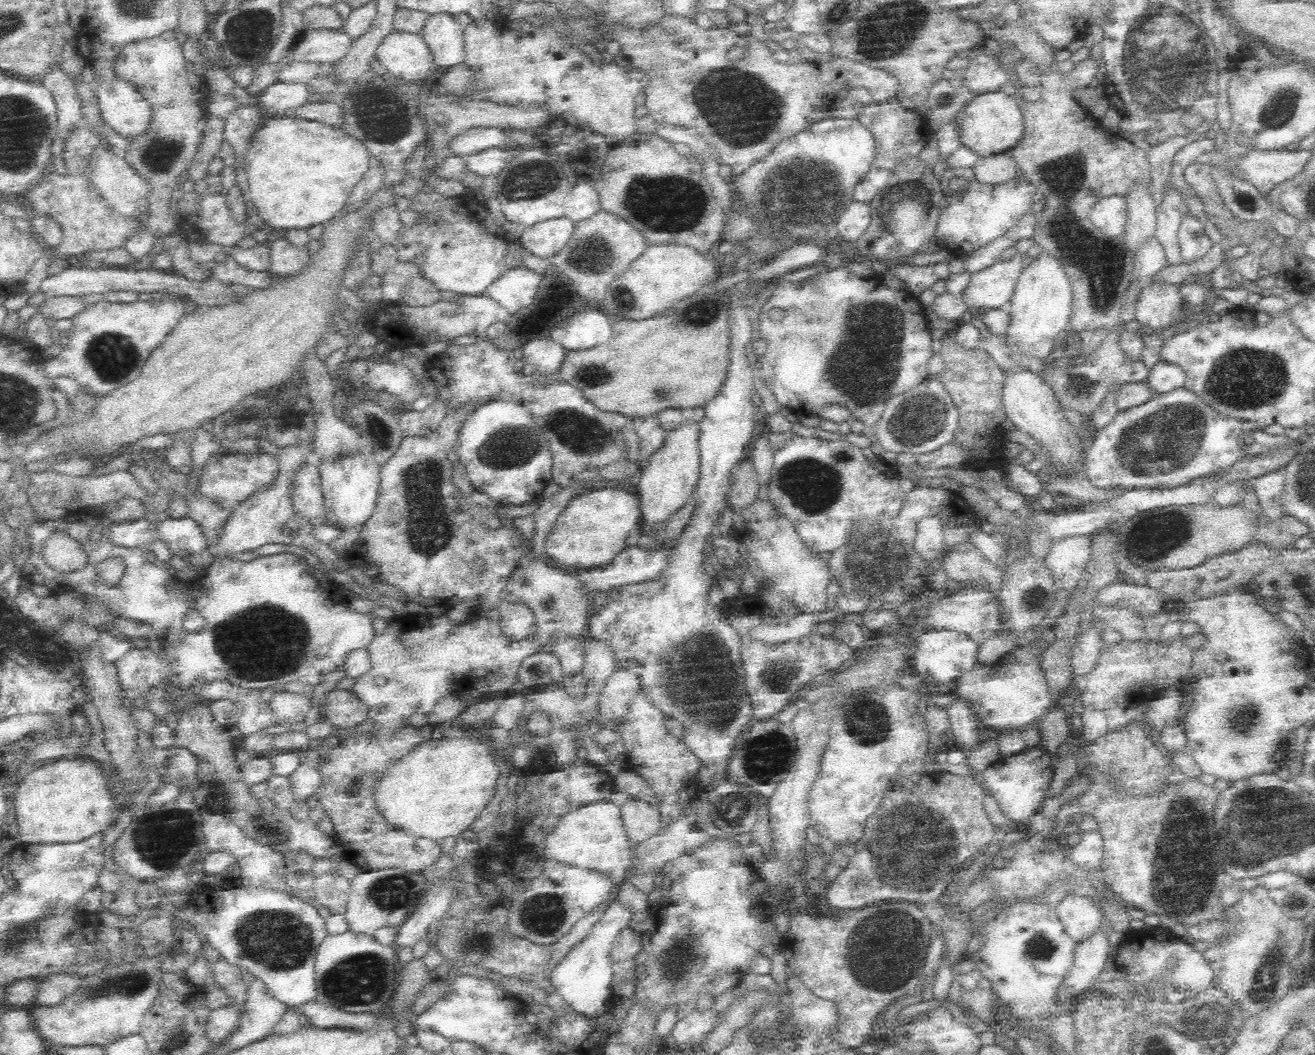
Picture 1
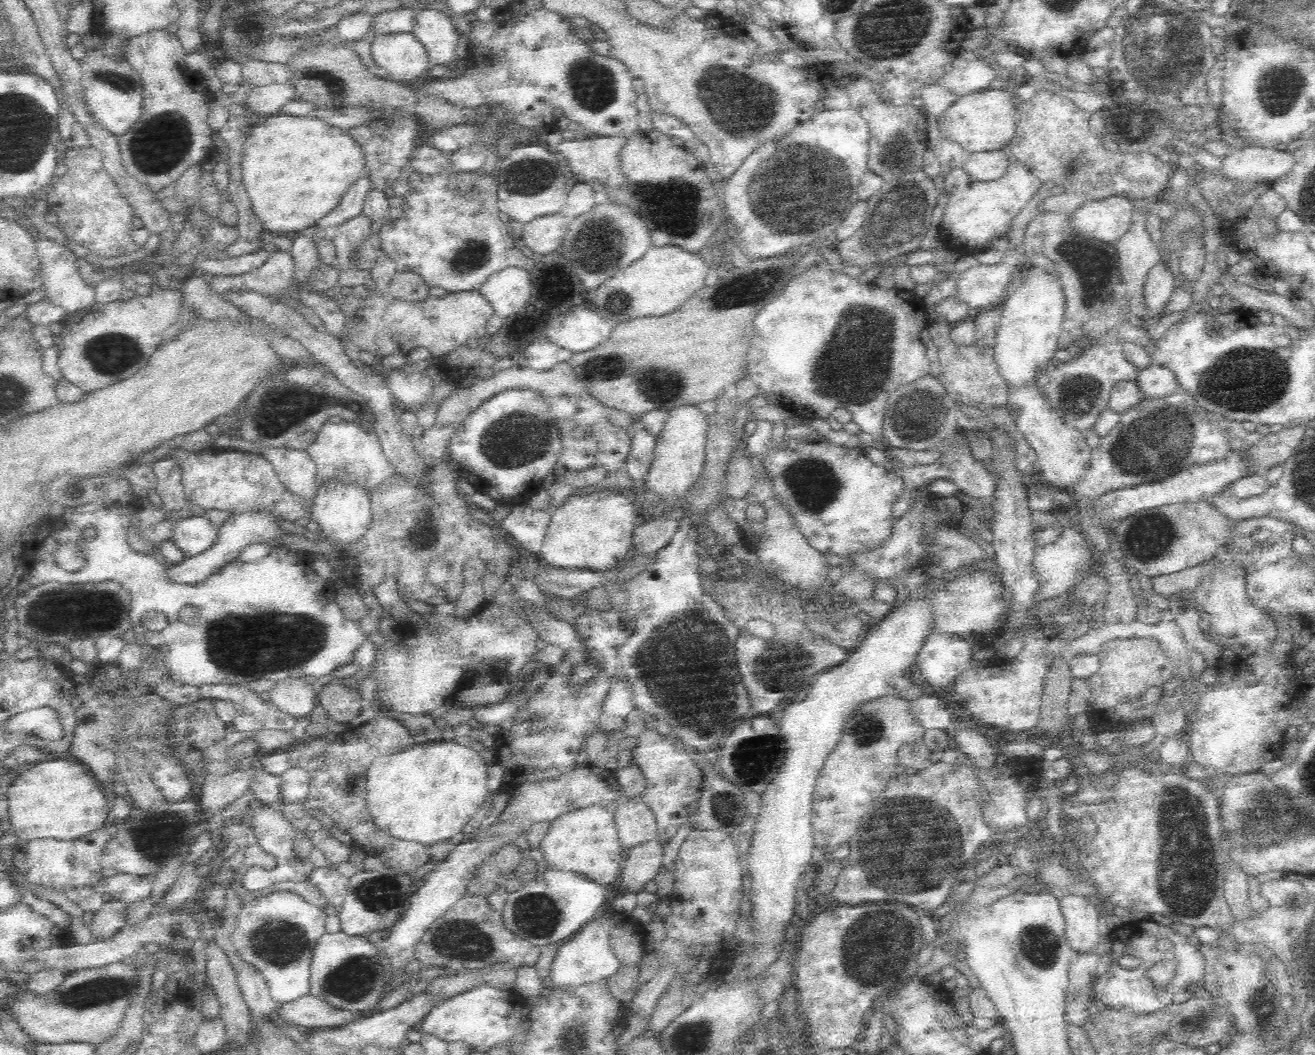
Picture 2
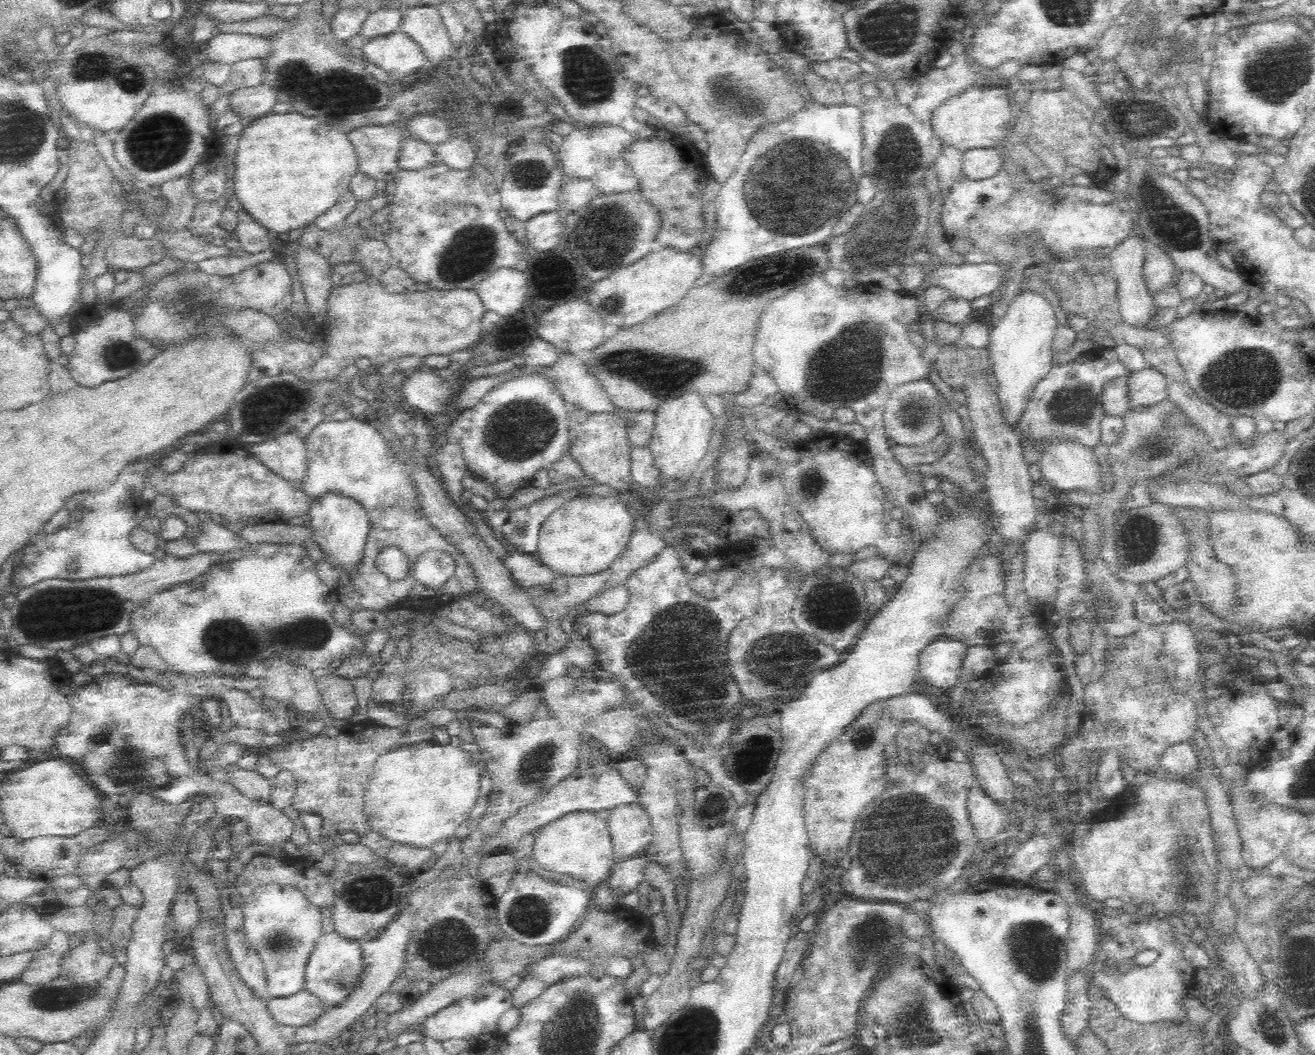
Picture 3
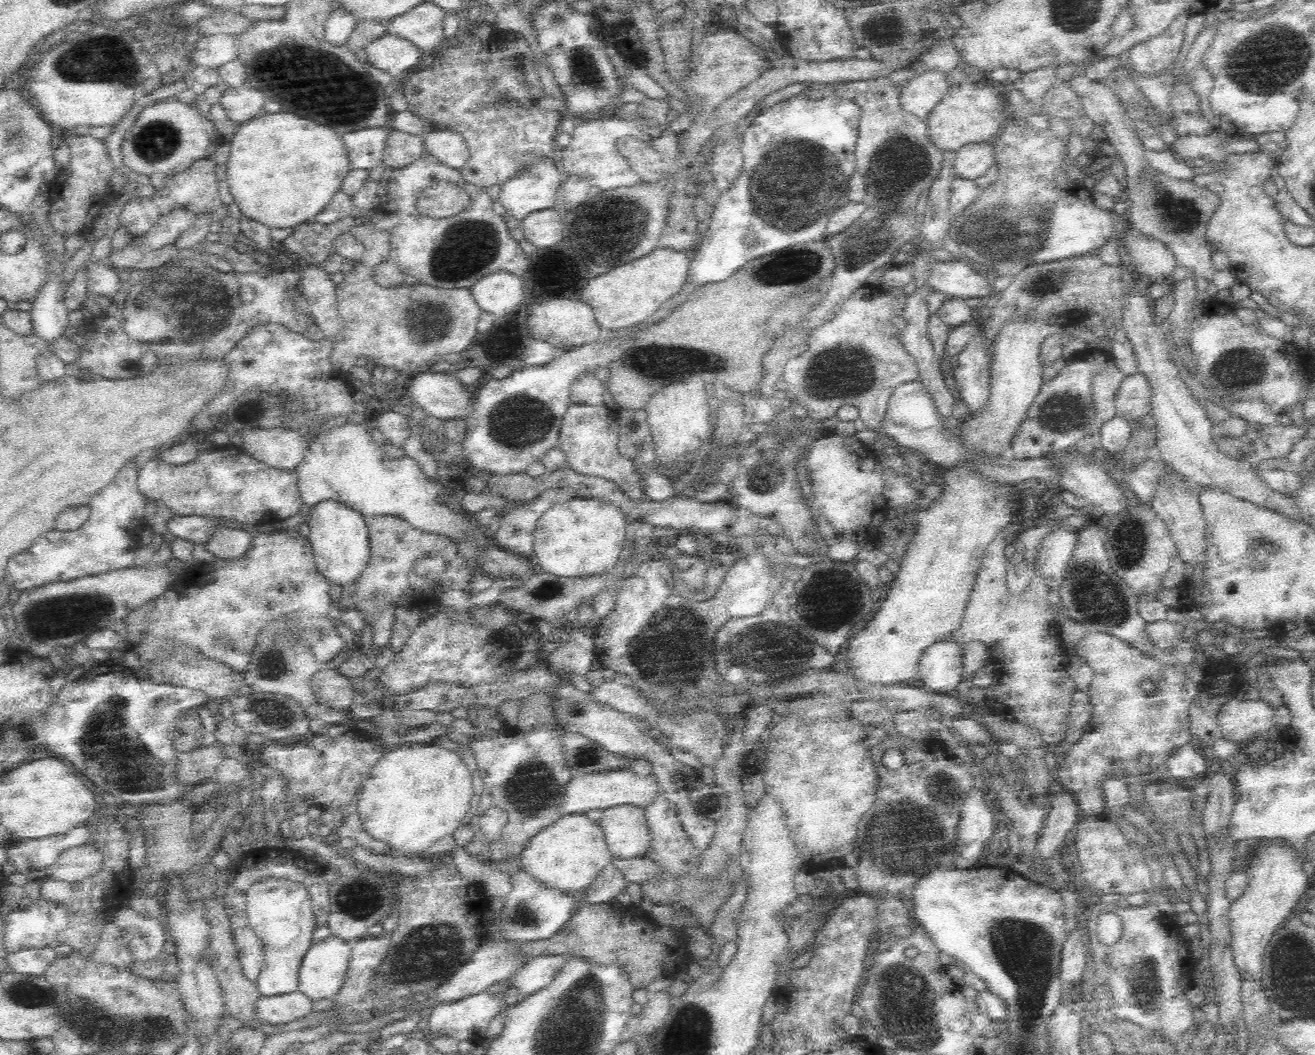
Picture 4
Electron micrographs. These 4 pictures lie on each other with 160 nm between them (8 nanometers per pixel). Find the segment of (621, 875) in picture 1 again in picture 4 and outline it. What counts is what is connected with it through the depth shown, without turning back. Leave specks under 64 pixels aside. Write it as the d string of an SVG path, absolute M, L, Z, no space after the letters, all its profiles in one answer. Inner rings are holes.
M563 814L532 837L519 856L521 865L517 869L534 877L538 883L578 897L612 858L602 827L586 814Z

